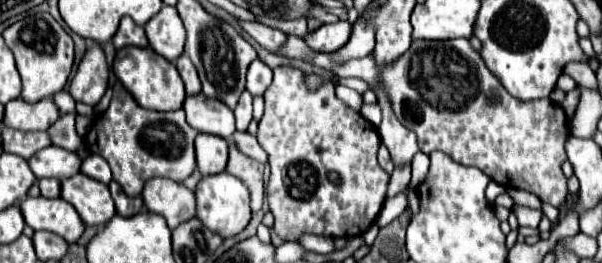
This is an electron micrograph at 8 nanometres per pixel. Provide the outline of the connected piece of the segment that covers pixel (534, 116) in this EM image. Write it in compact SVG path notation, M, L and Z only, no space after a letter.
M450 39L450 41L412 41L410 49L400 55L390 65L376 63L372 53L362 59L352 61L334 61L330 53L314 51L312 57L306 59L308 63L322 67L326 71L332 71L336 77L358 77L368 83L372 91L384 91L388 93L388 99L392 103L392 109L396 113L396 119L412 129L418 135L418 145L422 153L432 151L444 151L454 161L462 165L472 165L484 171L490 179L504 187L512 189L524 189L540 197L540 201L560 207L566 201L568 185L566 177L562 173L562 163L566 161L564 151L564 139L570 133L568 117L562 111L562 107L550 99L534 99L534 101L518 101L514 99L500 81L488 71L486 63L482 61L480 53L476 53L468 39Z

